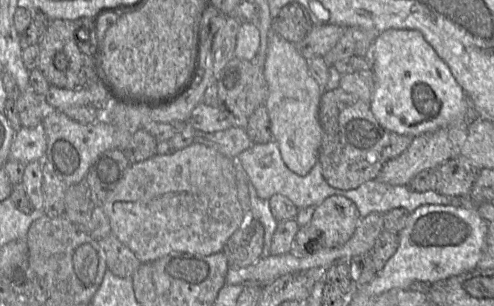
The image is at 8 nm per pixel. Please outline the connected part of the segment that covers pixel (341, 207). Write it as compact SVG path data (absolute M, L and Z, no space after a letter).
M334 195L316 207L310 224L323 233L325 248L334 248L352 237L360 220L353 201Z

